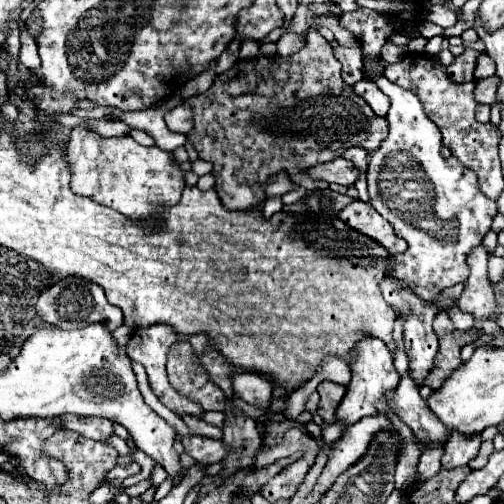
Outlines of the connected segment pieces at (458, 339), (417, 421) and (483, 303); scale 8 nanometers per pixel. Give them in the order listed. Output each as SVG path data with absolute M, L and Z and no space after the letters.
M438 313L436 315L434 331L436 331L438 341L440 341L440 351L436 355L434 369L428 375L426 385L432 387L432 389L438 389L438 385L442 385L446 381L446 377L462 365L460 349L466 343L472 343L474 333L472 333L472 329L466 331L466 333L454 329L454 325L452 325L452 321L450 321L450 317L446 313Z
M410 377L400 379L392 391L392 411L414 431L414 437L426 445L442 443L448 439L448 427L434 415L426 399L420 397Z
M478 245L468 255L468 267L470 275L464 281L464 291L458 299L458 307L464 313L470 313L474 317L474 323L480 325L488 319L496 321L496 293L494 285L488 277L488 251L484 245Z

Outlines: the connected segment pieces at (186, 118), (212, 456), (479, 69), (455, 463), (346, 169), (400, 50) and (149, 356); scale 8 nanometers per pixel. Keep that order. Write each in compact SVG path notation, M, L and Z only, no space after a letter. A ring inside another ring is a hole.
M178 105L176 109L166 113L166 125L170 131L176 133L188 133L192 129L192 109L188 105Z
M180 435L184 451L194 457L198 463L202 465L210 465L210 463L218 463L220 459L224 459L226 455L226 445L222 441L216 439L208 439L208 437L200 437L200 435Z
M482 55L482 57L478 59L478 63L476 63L474 77L476 77L476 79L488 79L488 77L492 77L494 73L496 73L496 65L494 65L492 57Z
M454 431L448 439L448 443L444 445L444 457L442 457L442 467L462 467L466 465L470 459L476 457L478 449L480 449L480 435L470 435L466 437L460 431Z
M338 157L338 159L330 161L330 163L314 165L314 167L306 169L304 175L312 177L312 179L324 179L324 181L328 181L328 183L352 185L352 183L358 179L358 169L356 169L350 161Z
M386 43L380 57L382 57L386 63L394 63L394 61L398 61L402 55L404 55L404 47L396 47L396 45L392 45L392 43Z
M154 325L152 329L140 329L140 331L134 331L128 345L126 345L126 353L132 361L138 361L144 365L146 373L148 373L148 381L150 381L150 387L154 391L154 395L160 399L160 403L164 403L168 409L172 409L176 415L194 415L194 417L200 417L202 415L202 407L196 405L194 401L178 395L170 383L168 383L168 377L166 377L166 357L168 357L168 351L174 343L178 343L180 337L176 337L176 333L172 333L172 329L168 329L166 325Z

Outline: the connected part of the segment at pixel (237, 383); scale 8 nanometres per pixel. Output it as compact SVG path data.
M232 373L234 393L250 405L268 407L272 397L272 383L256 373Z

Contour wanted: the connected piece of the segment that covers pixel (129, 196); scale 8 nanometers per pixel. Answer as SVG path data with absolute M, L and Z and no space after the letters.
M76 125L70 133L66 157L72 167L72 189L76 193L92 197L132 219L154 215L158 205L178 203L184 189L182 169L172 163L170 155L156 145L138 145L130 135L100 137L98 133Z

